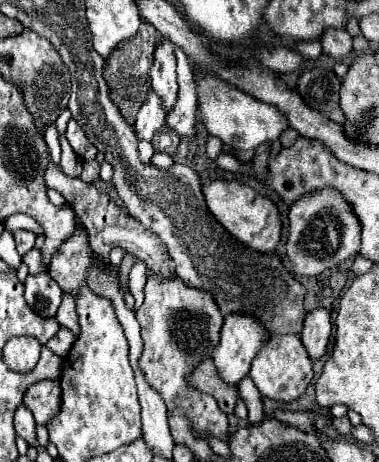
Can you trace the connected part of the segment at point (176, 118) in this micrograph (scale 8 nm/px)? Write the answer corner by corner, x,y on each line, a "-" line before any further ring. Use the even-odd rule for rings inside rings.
174,50
176,56
176,72
178,72
178,102
172,108
172,114
166,118
166,126
176,130
178,136
194,138
196,136
196,94
192,86
192,64
188,62
188,56
184,56
178,50

